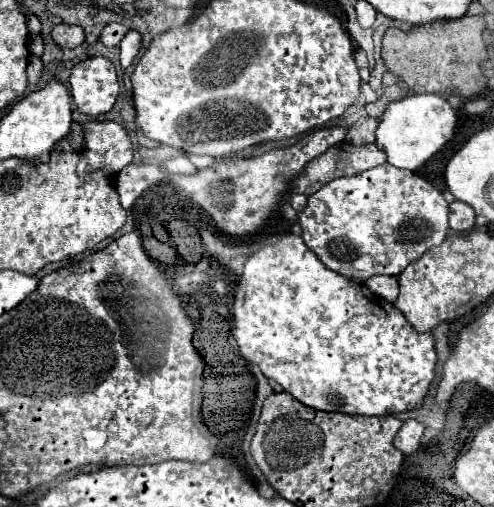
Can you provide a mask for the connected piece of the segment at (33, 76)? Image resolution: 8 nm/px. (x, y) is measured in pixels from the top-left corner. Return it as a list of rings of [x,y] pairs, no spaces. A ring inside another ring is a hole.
[[[32,57],[30,63],[28,63],[28,81],[30,81],[32,85],[38,85],[40,75],[42,75],[42,61],[36,59],[36,57]]]

